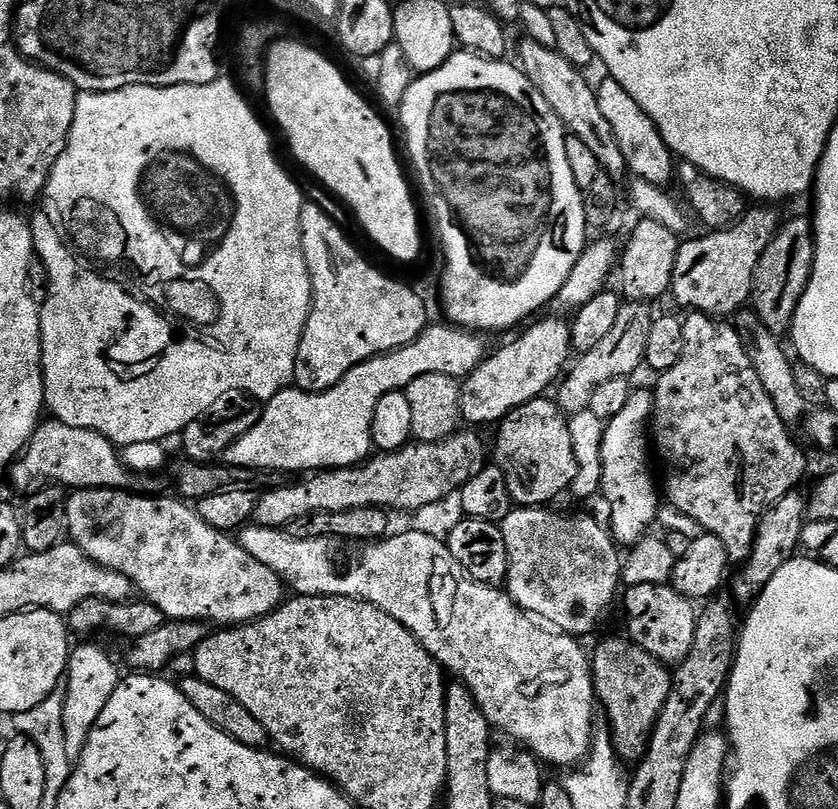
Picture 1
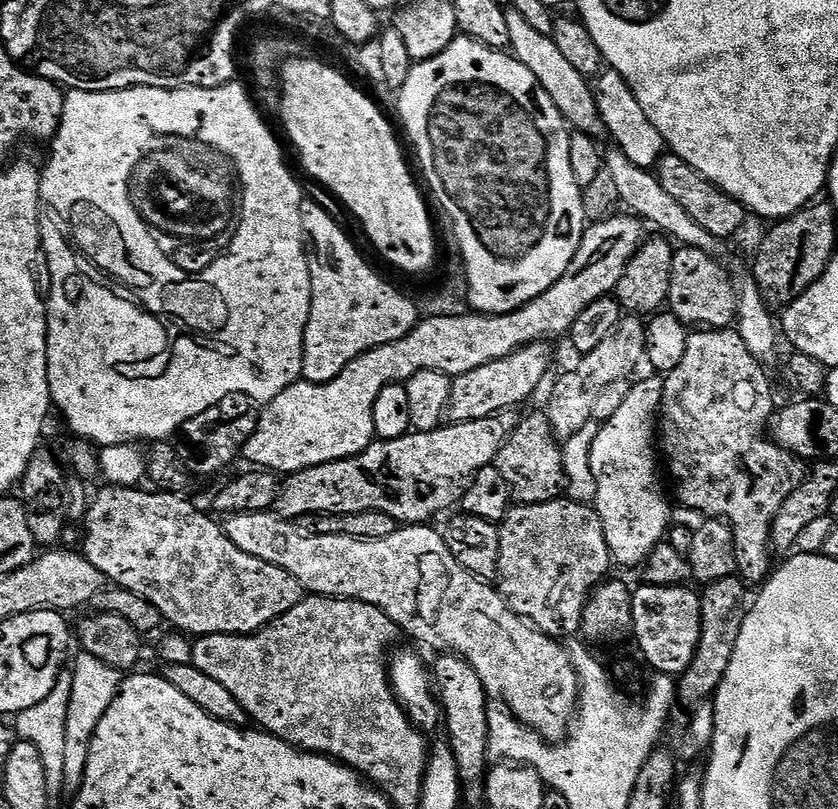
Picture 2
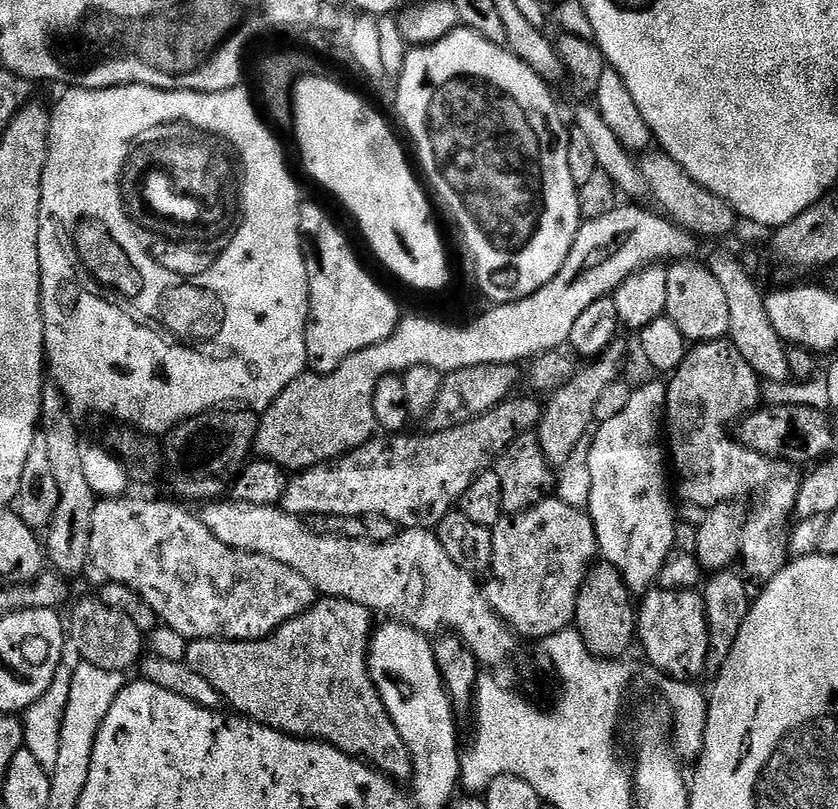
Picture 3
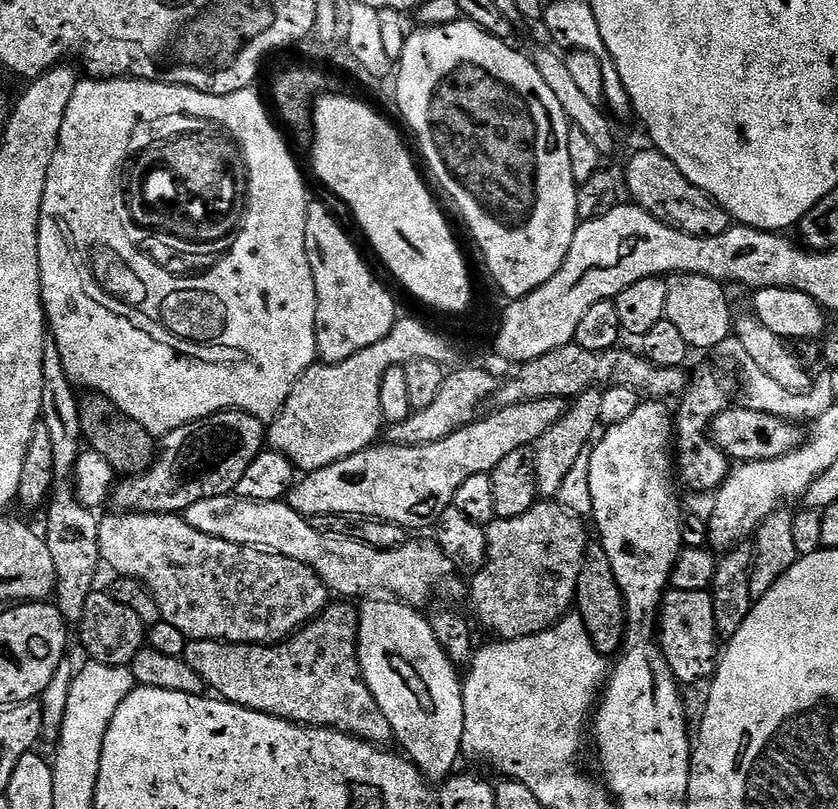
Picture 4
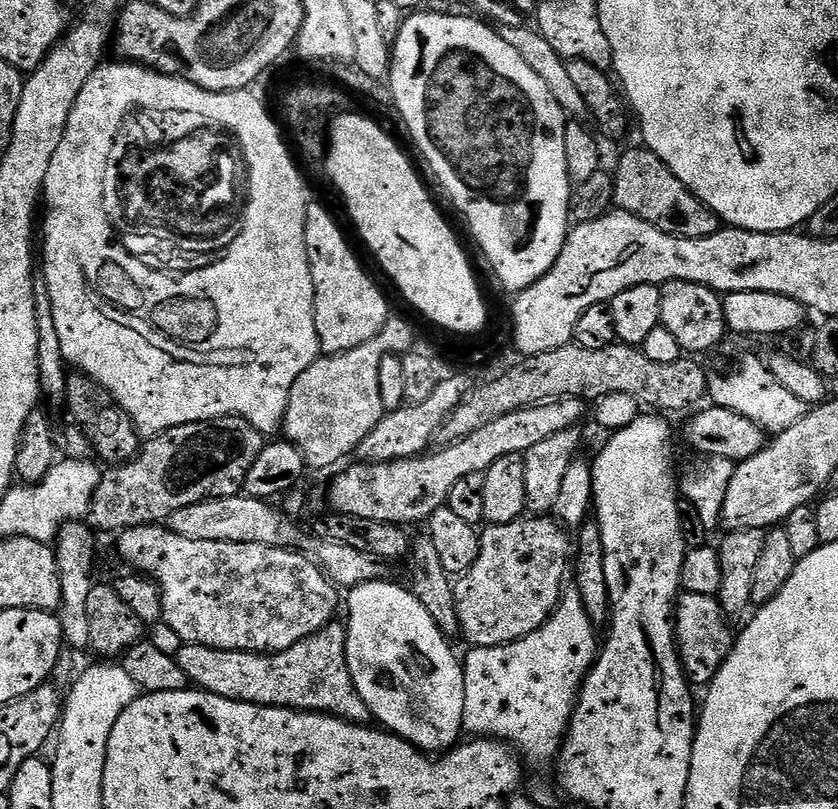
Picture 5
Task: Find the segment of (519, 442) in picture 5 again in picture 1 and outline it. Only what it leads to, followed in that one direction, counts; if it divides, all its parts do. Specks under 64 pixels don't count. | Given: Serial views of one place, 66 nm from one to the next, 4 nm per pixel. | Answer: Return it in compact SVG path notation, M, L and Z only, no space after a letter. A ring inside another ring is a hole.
M457 430L445 440L438 440L425 444L423 442L409 442L405 448L397 452L381 452L373 455L362 464L353 464L351 468L329 468L313 472L303 477L304 484L288 484L285 488L272 488L269 492L260 492L256 501L255 523L267 528L287 529L294 518L302 518L306 514L315 512L341 512L355 508L383 508L396 512L416 512L419 508L428 508L448 495L455 493L474 471L472 456L480 456L484 452L484 444L475 436L475 431Z

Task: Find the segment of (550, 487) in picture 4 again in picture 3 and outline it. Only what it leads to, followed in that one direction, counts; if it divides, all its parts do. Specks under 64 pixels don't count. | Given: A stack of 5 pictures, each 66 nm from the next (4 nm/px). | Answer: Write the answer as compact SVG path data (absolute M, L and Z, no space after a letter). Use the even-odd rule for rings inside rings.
M623 343L611 344L589 368L581 367L570 382L566 382L557 392L551 393L547 401L544 417L540 420L538 439L546 458L559 466L570 462L570 454L578 450L578 442L589 439L590 433L596 424L596 411L598 410L598 398L602 398L602 390L610 386L615 380L621 379L620 363L624 360Z

